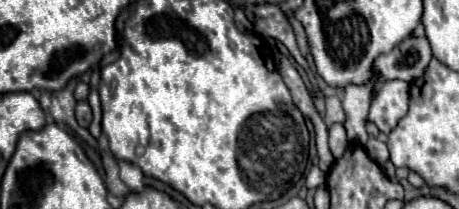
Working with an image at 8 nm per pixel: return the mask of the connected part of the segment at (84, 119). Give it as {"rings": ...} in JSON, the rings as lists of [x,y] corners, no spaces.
{"rings":[[[78,101],[78,105],[76,105],[76,119],[78,119],[78,123],[82,127],[90,127],[90,123],[92,123],[92,109],[90,109],[90,105],[86,101]]]}

